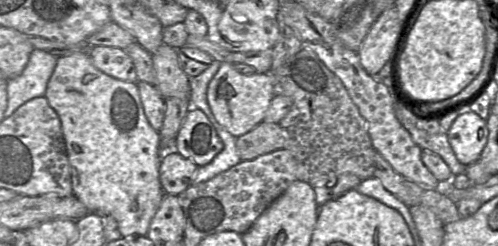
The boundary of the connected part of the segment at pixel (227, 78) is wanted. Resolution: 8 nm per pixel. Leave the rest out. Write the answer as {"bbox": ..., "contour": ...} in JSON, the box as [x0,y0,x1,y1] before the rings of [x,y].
{"bbox":[207,63,273,137],"contour":[[[221,63],[207,88],[207,102],[216,120],[233,136],[239,137],[264,121],[273,94],[270,73],[239,73],[230,63]]]}

